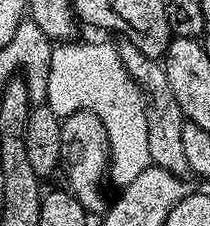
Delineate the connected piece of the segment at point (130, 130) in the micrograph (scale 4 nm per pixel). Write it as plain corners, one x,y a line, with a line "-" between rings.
65,41
53,46
50,75
53,80
68,81
68,86
62,86
60,91
64,95
72,94
72,111
87,109
101,119
109,139
110,179
117,183
117,188
123,189
152,163
146,100
140,86
126,73
115,46
78,42

